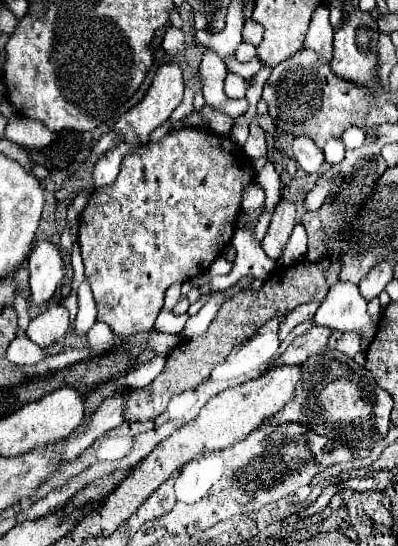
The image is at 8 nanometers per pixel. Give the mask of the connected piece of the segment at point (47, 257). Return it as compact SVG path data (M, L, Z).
M39 240L29 254L31 270L31 302L41 306L53 298L53 294L63 286L67 278L67 268L59 246L47 240Z

